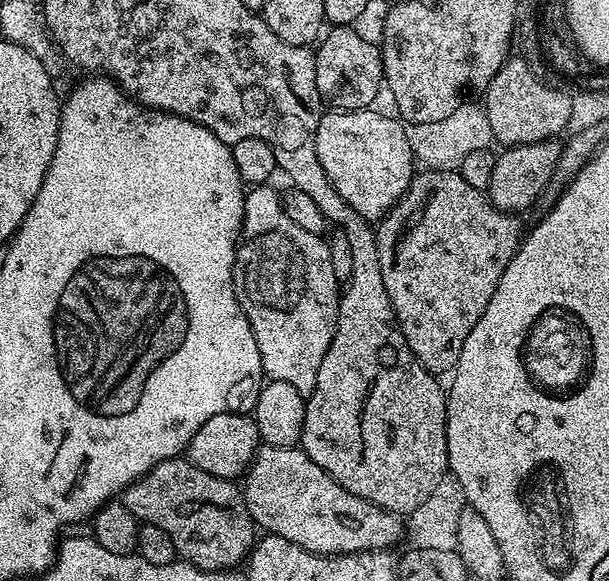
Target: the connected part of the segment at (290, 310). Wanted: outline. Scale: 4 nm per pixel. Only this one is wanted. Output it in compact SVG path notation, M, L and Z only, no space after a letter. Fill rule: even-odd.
M263 184L247 193L242 232L234 253L234 291L256 336L263 375L271 382L284 380L284 384L292 384L296 392L308 396L316 388L316 376L320 372L324 352L328 352L328 344L332 344L338 319L340 283L332 272L329 241L321 234L306 232L294 224L285 214L283 199L272 187Z

